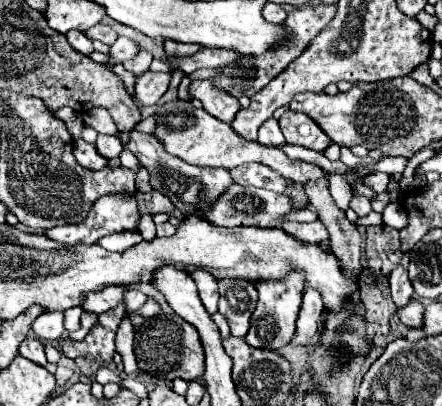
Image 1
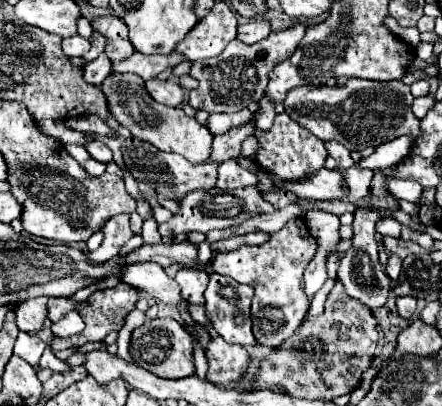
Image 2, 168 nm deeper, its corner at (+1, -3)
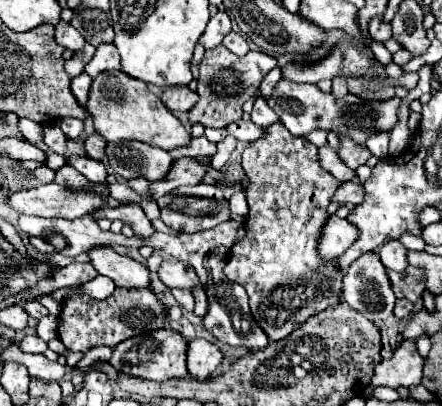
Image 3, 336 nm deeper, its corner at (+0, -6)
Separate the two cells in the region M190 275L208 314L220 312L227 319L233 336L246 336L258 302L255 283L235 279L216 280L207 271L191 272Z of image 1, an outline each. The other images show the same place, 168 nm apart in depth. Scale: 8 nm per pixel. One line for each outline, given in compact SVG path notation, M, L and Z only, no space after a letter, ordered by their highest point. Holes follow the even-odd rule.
M196 271L190 273L198 288L200 300L208 314L214 315L218 312L219 291L218 280L207 271Z
M222 279L218 280L218 291L220 294L218 312L222 314L230 326L233 336L244 337L250 328L250 319L258 302L258 292L255 283L247 280Z

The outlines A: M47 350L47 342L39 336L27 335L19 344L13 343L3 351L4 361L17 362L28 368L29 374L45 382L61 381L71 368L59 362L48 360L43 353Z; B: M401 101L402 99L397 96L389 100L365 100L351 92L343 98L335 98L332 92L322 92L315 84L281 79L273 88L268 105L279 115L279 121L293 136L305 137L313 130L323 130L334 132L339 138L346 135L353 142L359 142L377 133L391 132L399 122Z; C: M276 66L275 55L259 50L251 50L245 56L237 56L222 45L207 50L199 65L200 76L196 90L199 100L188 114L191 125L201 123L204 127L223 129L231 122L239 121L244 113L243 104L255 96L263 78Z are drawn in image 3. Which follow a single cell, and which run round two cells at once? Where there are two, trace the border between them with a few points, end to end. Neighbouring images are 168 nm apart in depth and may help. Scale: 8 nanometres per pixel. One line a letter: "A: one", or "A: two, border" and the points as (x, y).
A: two, border (18, 344), (23, 351), (42, 354)
B: one
C: one

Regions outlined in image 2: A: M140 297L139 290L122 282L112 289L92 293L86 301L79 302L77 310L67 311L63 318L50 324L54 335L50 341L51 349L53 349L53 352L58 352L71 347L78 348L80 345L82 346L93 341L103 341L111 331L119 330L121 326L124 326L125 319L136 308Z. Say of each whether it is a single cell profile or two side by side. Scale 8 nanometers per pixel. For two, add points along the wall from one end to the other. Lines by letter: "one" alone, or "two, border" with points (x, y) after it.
A: two, border (77, 310), (83, 320), (83, 328), (70, 336), (54, 336)

